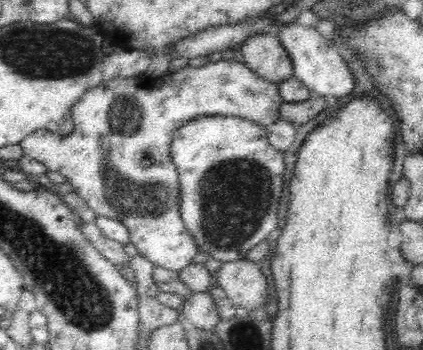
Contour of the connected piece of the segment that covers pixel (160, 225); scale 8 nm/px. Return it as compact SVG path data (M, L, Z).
M219 60L218 62L209 62L200 68L185 67L174 73L167 72L165 76L159 78L114 78L108 80L102 85L89 89L80 101L76 102L76 105L72 108L72 118L70 123L73 124L73 130L69 134L57 134L45 129L36 130L35 133L25 137L20 145L24 151L24 155L29 158L33 158L38 162L41 162L45 169L51 172L57 172L61 174L73 187L73 193L81 196L85 200L89 209L95 212L97 216L105 216L121 222L129 231L129 242L135 246L137 254L147 258L153 264L153 268L162 267L165 270L171 270L174 272L184 269L191 264L191 260L195 254L197 254L197 245L193 241L191 233L185 229L184 223L180 216L179 206L179 182L177 169L173 165L170 158L170 144L171 138L173 138L173 132L183 126L185 122L197 118L197 116L213 116L213 114L228 114L229 116L237 116L239 118L247 118L260 124L263 127L273 124L279 120L279 106L283 104L281 95L279 95L279 89L277 83L267 82L265 79L258 77L245 63L236 62L234 60L227 62L227 60Z

